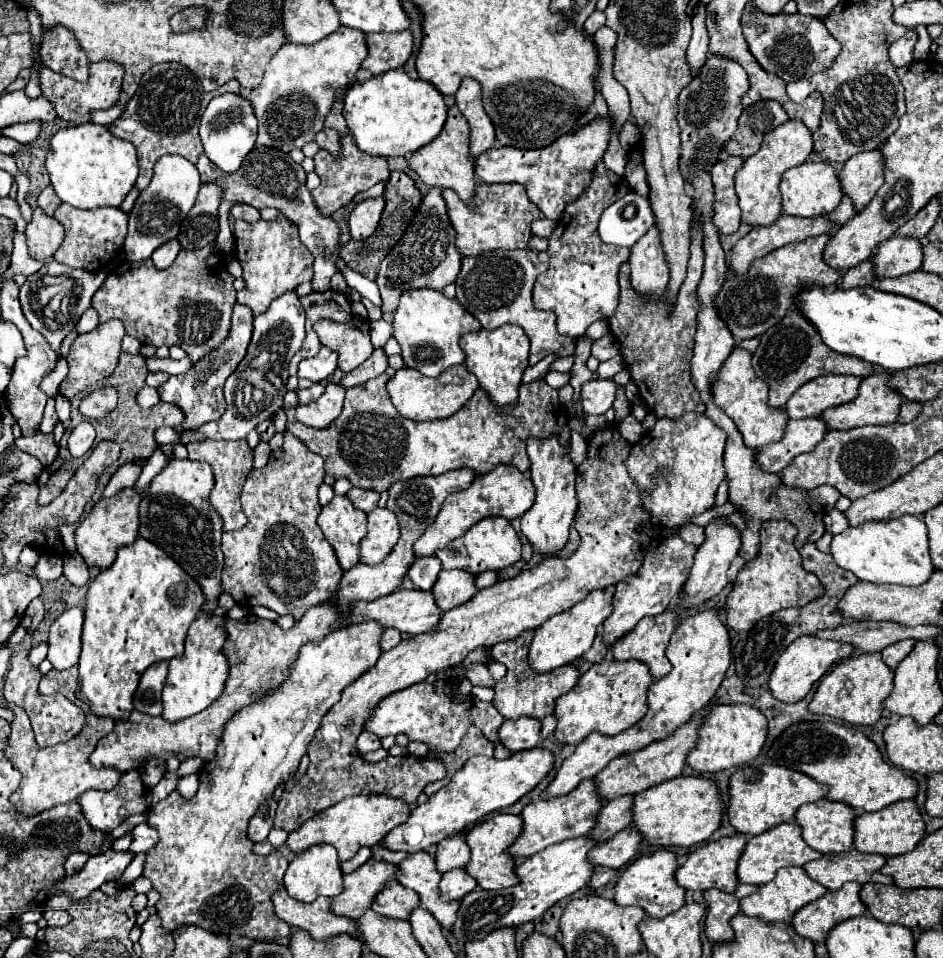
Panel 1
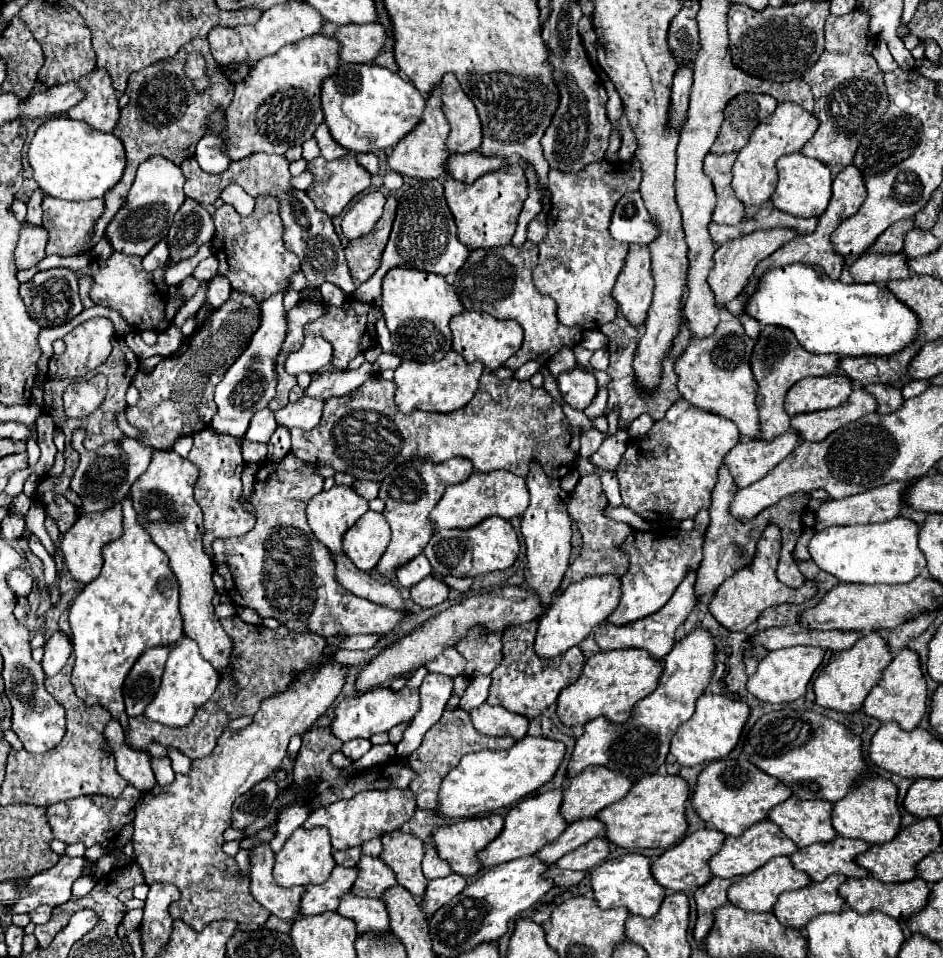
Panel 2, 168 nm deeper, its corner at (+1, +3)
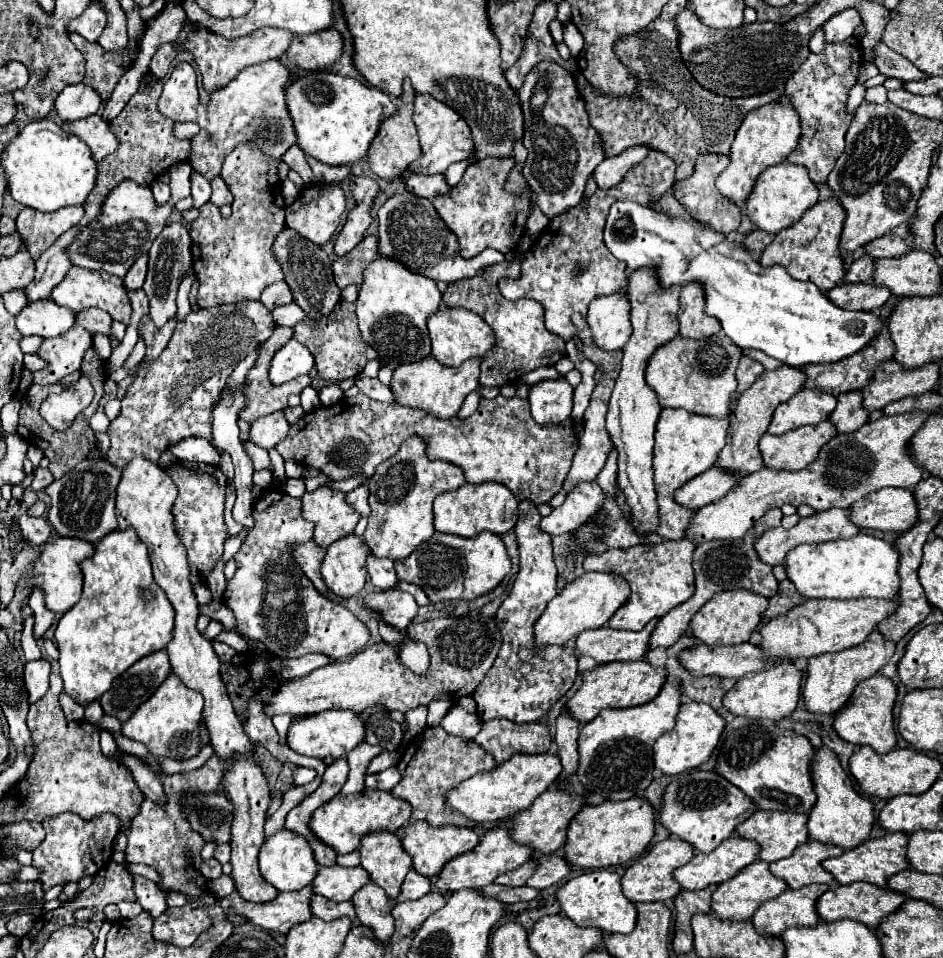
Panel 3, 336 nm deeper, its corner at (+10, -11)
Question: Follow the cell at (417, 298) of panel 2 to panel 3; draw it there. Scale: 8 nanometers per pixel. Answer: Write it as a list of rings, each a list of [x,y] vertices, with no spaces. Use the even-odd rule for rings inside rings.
[[[376,258],[364,270],[364,284],[360,286],[356,300],[358,324],[362,338],[378,352],[390,368],[408,362],[420,362],[432,356],[432,346],[428,338],[428,318],[440,310],[442,294],[426,276],[412,274],[402,264],[390,258]]]

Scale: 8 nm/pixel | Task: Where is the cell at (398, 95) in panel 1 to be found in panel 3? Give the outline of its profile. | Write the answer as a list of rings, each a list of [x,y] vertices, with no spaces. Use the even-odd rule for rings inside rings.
[[[304,70],[288,86],[286,102],[298,134],[298,146],[308,156],[332,166],[362,160],[368,154],[372,138],[376,138],[376,130],[380,130],[380,122],[396,114],[396,104],[382,90],[326,70]]]

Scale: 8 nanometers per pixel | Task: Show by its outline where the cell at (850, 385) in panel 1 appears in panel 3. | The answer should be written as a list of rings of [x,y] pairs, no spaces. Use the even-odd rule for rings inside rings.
[[[804,388],[796,396],[792,396],[790,400],[782,402],[776,408],[768,432],[784,434],[798,426],[818,424],[822,420],[828,420],[836,408],[836,402],[838,402],[836,396],[832,396],[828,392]]]

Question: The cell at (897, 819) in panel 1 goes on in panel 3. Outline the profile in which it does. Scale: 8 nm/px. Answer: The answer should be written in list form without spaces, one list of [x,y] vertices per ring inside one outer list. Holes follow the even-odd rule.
[[[824,746],[816,750],[812,762],[812,778],[814,778],[814,790],[818,794],[818,802],[814,804],[808,818],[810,838],[832,846],[840,846],[844,850],[852,850],[860,846],[864,840],[868,840],[874,824],[874,802],[852,786],[850,776],[842,770],[832,750]]]

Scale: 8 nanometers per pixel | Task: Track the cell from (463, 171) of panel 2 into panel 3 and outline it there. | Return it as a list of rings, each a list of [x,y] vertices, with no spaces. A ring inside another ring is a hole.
[[[410,174],[406,178],[406,186],[416,196],[432,200],[438,194],[450,194],[452,188],[444,182],[444,174]]]

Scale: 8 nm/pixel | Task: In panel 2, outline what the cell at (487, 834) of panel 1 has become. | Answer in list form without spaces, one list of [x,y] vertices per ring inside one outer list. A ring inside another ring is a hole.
[[[489,814],[481,818],[467,818],[453,824],[443,824],[439,828],[433,828],[433,846],[441,860],[449,862],[451,870],[461,876],[477,876],[481,872],[481,864],[477,864],[477,852],[485,848],[499,832],[503,830],[503,818],[499,814]]]

